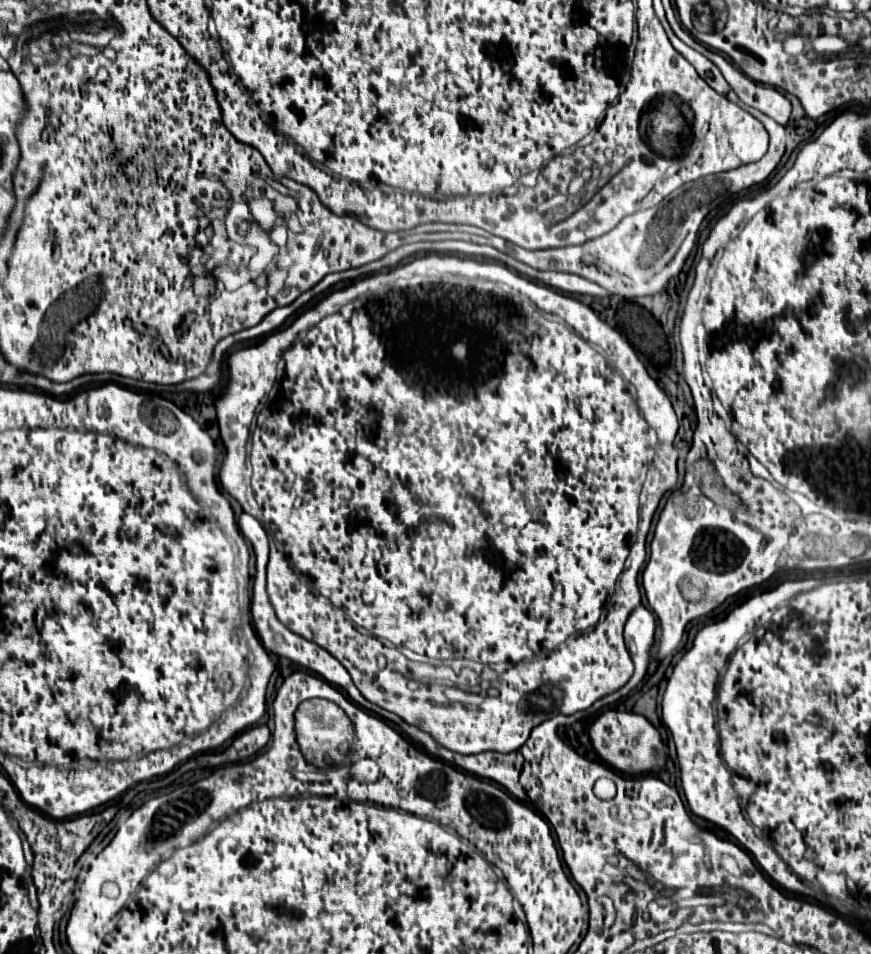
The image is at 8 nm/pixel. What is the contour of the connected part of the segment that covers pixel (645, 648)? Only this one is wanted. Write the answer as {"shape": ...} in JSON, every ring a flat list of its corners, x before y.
{"shape":[[638,607,626,621,624,639,634,661,634,669,640,669,640,683,648,671,654,635,656,635,656,617,646,613,644,607]]}

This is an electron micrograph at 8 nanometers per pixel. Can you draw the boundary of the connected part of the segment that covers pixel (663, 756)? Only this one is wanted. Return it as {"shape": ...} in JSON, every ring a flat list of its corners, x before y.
{"shape":[[606,711,594,719,590,725,590,743,596,755,626,775,640,775,650,771,660,771,666,767,668,751,660,737,660,731,638,713,620,713,620,711]]}

